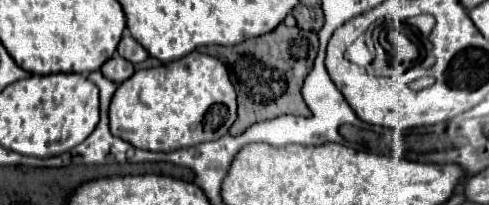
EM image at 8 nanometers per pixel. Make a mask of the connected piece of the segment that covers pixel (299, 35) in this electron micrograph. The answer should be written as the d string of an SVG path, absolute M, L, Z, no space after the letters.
M278 24L272 32L250 38L238 46L202 46L200 52L212 54L220 58L228 72L230 80L238 94L238 120L230 128L230 134L240 134L246 126L262 120L272 120L282 114L296 114L296 116L310 116L312 112L302 100L300 88L308 72L312 70L316 52L318 52L318 36L316 32L300 30L298 26L288 28Z

